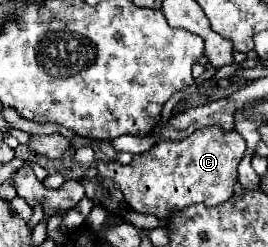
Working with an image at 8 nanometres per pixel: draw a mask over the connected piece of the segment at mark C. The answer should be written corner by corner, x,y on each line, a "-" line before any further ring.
207,126
207,128
195,130
185,140
157,142
151,150
133,156
133,160
127,166
123,166
119,162
109,162
109,164
97,162
93,158
93,150
89,146
79,148
75,152
75,162
81,166
97,164
99,178
113,178
121,186
121,190
125,194
125,202
131,210
141,212
141,214
153,214
157,218
167,218
171,212
181,210
181,208
191,206
191,204
197,204
197,202
207,204
207,206
217,206
217,204
227,202
233,196
233,182
237,176
237,164
241,162
243,154
245,154
245,140
241,138
241,134
227,132
227,130
217,128
217,126

